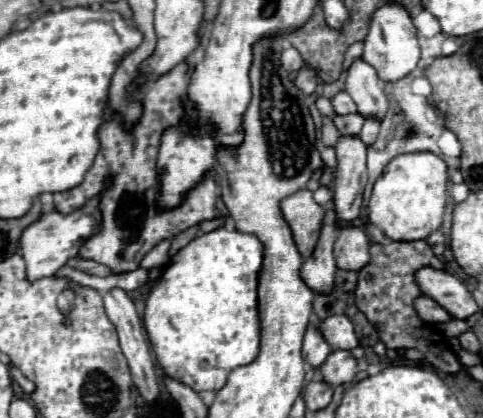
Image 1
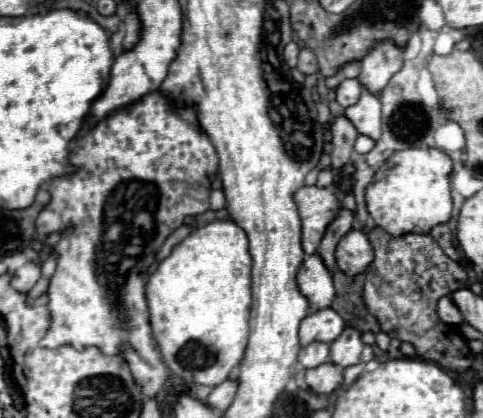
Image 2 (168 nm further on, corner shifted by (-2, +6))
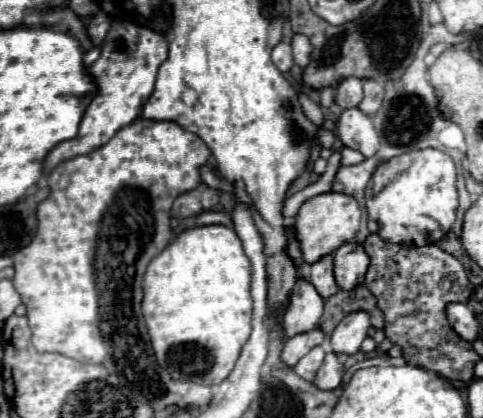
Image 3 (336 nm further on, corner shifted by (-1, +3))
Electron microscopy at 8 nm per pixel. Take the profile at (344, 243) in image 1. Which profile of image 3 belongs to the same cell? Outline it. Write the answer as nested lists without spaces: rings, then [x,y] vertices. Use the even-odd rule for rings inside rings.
[[[348,241],[334,251],[334,277],[340,289],[354,289],[364,283],[366,269],[370,265],[370,257],[360,243]]]

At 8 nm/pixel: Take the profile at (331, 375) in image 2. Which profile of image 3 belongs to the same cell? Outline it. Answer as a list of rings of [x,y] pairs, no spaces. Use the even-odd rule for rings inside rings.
[[[328,353],[322,367],[318,369],[316,373],[316,379],[312,381],[318,389],[324,389],[324,391],[334,391],[340,387],[342,383],[342,375],[344,375],[344,367],[338,359],[336,353]]]

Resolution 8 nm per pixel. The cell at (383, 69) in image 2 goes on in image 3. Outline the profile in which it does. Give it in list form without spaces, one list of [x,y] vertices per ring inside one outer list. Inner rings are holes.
[[[364,79],[362,81],[362,85],[364,85],[364,99],[360,101],[360,109],[364,111],[364,113],[376,113],[378,109],[380,109],[380,105],[382,105],[382,99],[384,99],[384,87],[378,83],[378,81],[374,81],[374,79]]]

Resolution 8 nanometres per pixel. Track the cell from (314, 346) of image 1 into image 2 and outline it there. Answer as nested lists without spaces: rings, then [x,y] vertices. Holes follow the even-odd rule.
[[[311,342],[299,352],[299,364],[303,368],[315,368],[323,362],[329,362],[329,344],[325,342]]]

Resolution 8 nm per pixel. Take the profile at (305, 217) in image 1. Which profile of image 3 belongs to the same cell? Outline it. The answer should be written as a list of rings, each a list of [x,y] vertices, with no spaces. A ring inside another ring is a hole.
[[[322,193],[316,197],[310,197],[302,203],[298,215],[292,221],[292,235],[300,243],[302,259],[306,263],[316,263],[320,257],[334,253],[342,243],[352,241],[360,225],[360,207],[354,201],[354,197],[344,193]]]

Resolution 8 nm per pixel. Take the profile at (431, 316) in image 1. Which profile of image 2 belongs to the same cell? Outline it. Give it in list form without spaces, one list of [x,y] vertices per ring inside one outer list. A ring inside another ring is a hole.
[[[441,298],[439,300],[439,306],[437,306],[437,312],[439,312],[439,318],[445,322],[445,324],[463,324],[463,316],[459,312],[459,308],[455,306],[455,302],[451,298]]]

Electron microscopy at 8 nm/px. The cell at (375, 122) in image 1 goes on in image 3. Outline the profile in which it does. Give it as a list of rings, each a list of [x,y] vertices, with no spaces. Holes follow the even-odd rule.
[[[350,147],[342,149],[342,165],[358,165],[362,161],[364,161],[364,155],[358,153],[356,149],[350,149]]]

